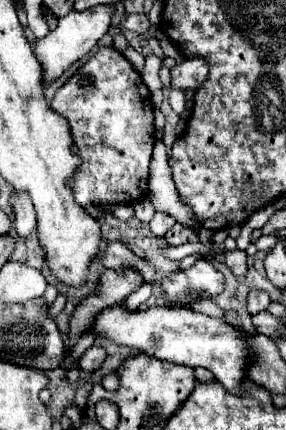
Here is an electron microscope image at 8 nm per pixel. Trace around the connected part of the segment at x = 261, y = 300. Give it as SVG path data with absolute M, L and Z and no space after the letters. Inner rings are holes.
M258 288L250 290L250 294L248 294L248 312L250 312L252 316L254 316L256 312L266 310L268 304L270 304L270 298L268 298L268 294L266 294L264 290L258 290Z

